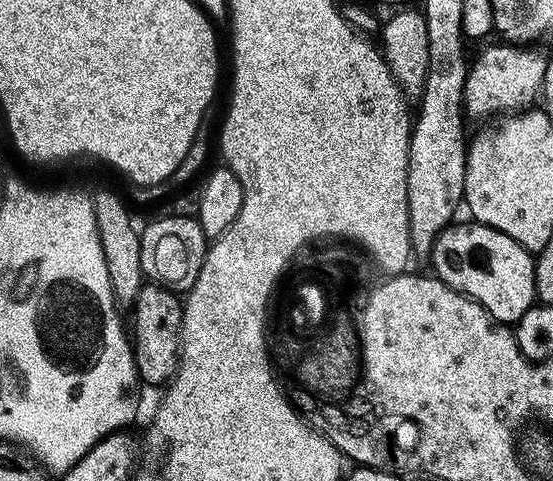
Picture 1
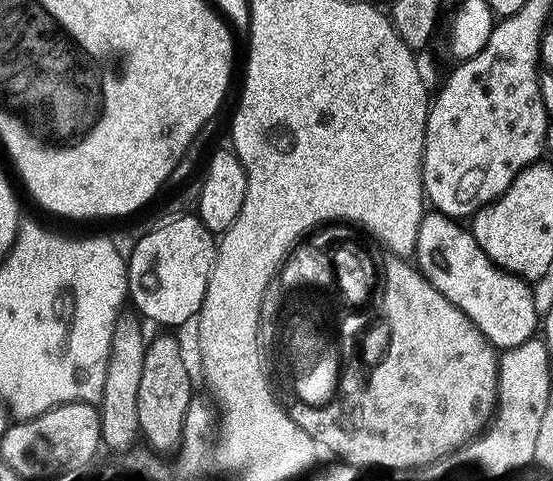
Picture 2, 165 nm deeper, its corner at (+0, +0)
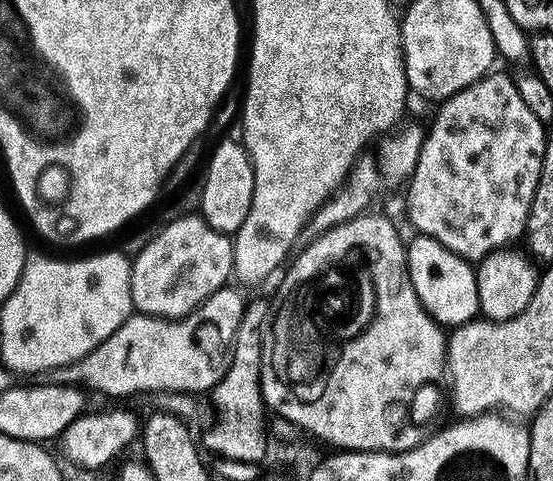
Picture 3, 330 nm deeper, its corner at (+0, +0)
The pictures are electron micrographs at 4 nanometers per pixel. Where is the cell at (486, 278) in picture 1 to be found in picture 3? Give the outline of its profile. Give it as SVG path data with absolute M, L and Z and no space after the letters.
M419 234L413 237L413 240L409 239L406 244L408 273L410 282L414 282L414 294L418 294L425 310L441 326L459 326L477 319L480 303L475 267L458 254L446 250L446 246L442 246L442 242L434 238Z

